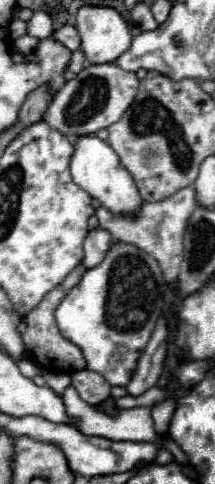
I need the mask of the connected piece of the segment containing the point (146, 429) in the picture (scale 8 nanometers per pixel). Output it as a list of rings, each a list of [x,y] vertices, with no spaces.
[[[72,385],[66,387],[66,391],[62,393],[62,401],[64,401],[64,405],[66,405],[66,413],[72,415],[74,419],[78,419],[78,429],[80,429],[84,435],[96,435],[96,437],[104,437],[104,439],[110,439],[110,441],[148,441],[148,443],[156,443],[156,445],[160,445],[160,447],[166,447],[166,449],[174,455],[176,463],[180,463],[180,465],[188,463],[184,451],[182,451],[170,437],[162,437],[162,435],[158,435],[158,433],[154,431],[154,423],[152,423],[152,417],[150,417],[150,407],[122,409],[118,415],[110,417],[110,415],[106,415],[106,413],[100,413],[94,405],[82,401]]]

